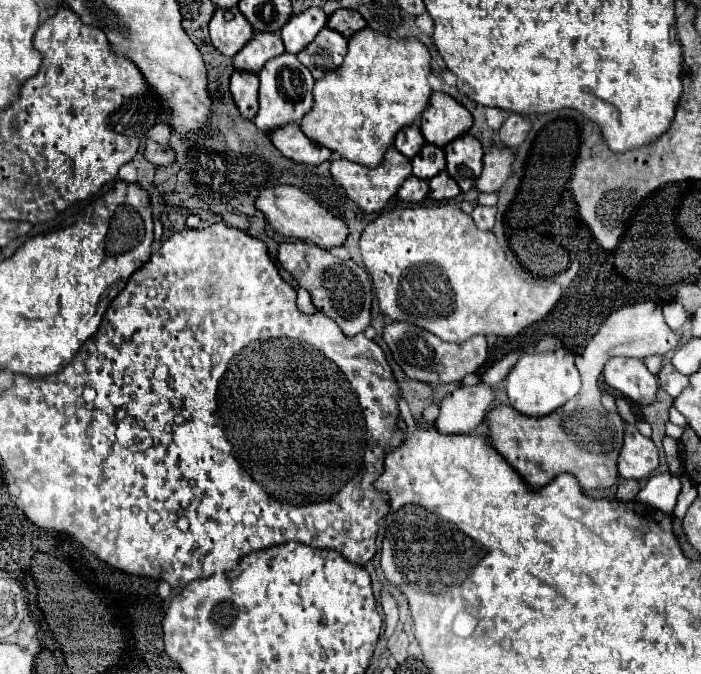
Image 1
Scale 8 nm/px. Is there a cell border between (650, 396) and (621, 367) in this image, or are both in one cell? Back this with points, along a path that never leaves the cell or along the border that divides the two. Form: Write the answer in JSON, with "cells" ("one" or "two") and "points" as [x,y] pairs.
{"cells":"one","points":[[645,390],[645,379]]}

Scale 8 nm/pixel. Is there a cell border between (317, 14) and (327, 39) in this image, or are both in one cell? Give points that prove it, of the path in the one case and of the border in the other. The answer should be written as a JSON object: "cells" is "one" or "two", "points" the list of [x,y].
{"cells":"two","points":[[297,55],[300,54],[301,50],[305,49],[306,45],[309,45],[310,41],[313,41],[314,37],[317,36],[317,34],[327,25]]}

